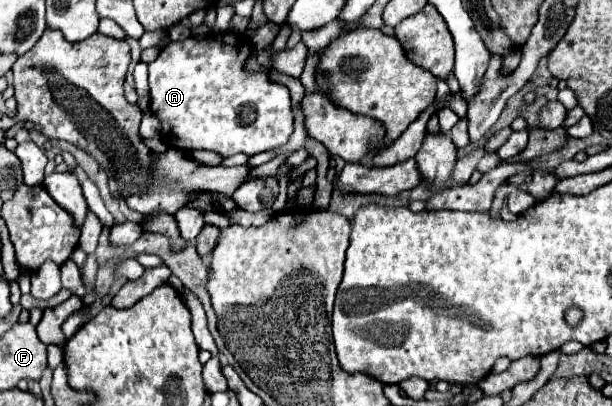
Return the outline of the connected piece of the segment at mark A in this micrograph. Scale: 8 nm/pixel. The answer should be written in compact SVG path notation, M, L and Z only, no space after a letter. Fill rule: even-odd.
M225 31L219 35L205 35L203 39L187 37L173 41L161 49L159 57L149 63L149 87L151 87L151 111L161 121L163 141L171 141L181 151L207 149L221 153L223 157L235 153L255 155L271 151L287 143L293 133L293 111L289 89L283 83L273 83L269 71L249 71L247 61L253 53L245 35Z

